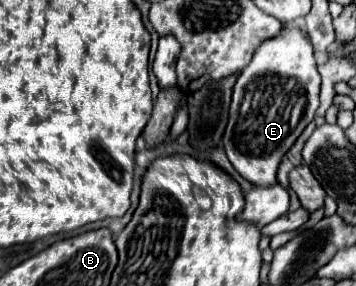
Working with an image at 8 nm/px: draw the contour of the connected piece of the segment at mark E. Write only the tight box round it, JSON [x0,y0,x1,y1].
[223,24,319,186]

